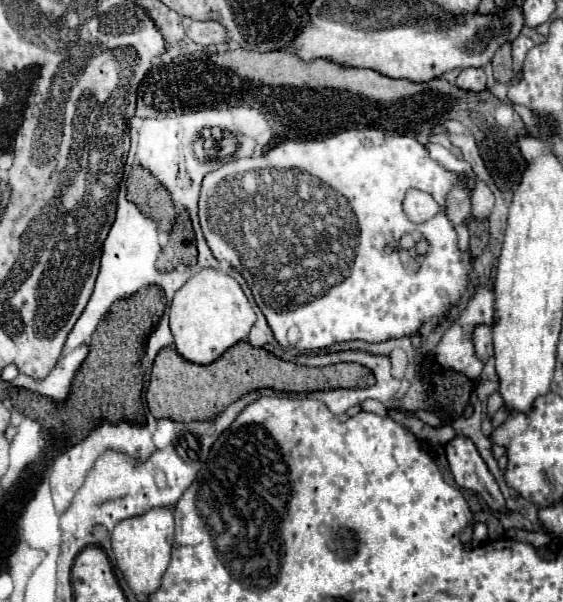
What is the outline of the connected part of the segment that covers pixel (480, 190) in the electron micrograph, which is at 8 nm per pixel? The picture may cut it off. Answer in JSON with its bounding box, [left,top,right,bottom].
[471,182,493,220]

